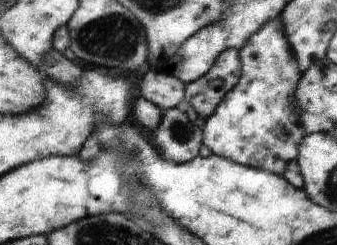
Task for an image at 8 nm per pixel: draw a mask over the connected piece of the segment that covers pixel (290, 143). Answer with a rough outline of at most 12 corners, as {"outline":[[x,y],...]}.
{"outline":[[281,16],[207,118],[213,155],[281,176],[306,136]]}

